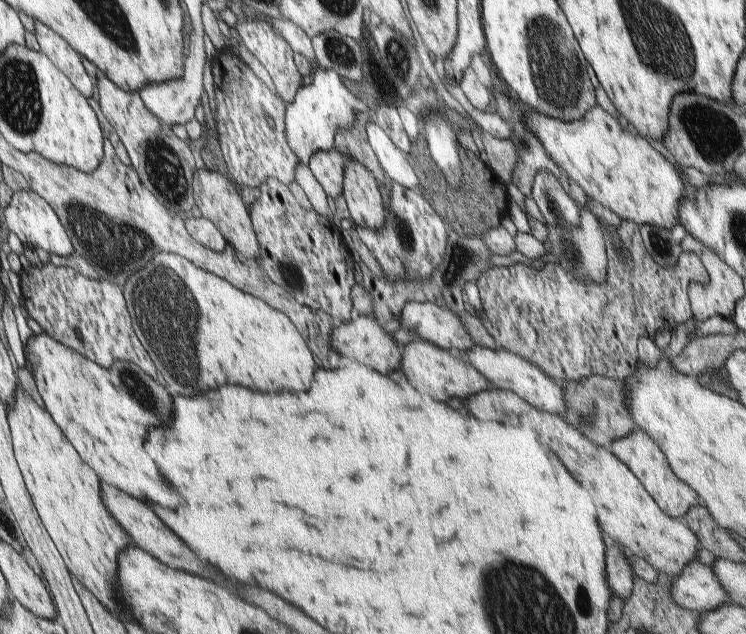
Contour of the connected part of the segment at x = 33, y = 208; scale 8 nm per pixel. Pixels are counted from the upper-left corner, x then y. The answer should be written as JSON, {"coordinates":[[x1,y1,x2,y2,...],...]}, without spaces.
{"coordinates":[[33,189,16,191,13,200,5,210,11,230,20,238,25,246,41,247,49,253,61,257,72,256,76,251,74,242,50,202]]}

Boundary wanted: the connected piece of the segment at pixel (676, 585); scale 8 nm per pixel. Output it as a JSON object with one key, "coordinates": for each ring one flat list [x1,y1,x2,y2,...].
{"coordinates":[[695,559,672,580,672,598,682,609,702,614,730,603,712,567]]}

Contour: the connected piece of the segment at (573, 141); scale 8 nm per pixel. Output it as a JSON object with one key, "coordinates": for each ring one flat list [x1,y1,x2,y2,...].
{"coordinates":[[598,104,587,111,586,116,576,121,564,121,531,110,526,105,522,121,528,124,528,131,539,138,547,154,562,168,573,185,579,185,588,197,593,198,605,208,612,210,621,220,632,221,639,226,652,225,672,228,679,222,679,206,685,194,682,175,678,168,668,162,645,137,638,132,630,134]]}

